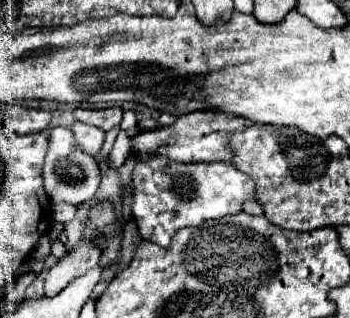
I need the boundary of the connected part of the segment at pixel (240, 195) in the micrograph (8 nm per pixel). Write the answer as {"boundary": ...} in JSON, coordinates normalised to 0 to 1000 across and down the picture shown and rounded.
{"boundary":[[[417,513],[377,544],[377,676],[406,752],[480,777],[491,739],[520,714],[571,708],[600,689],[691,664],[691,638],[726,626],[726,575],[657,513]]]}

